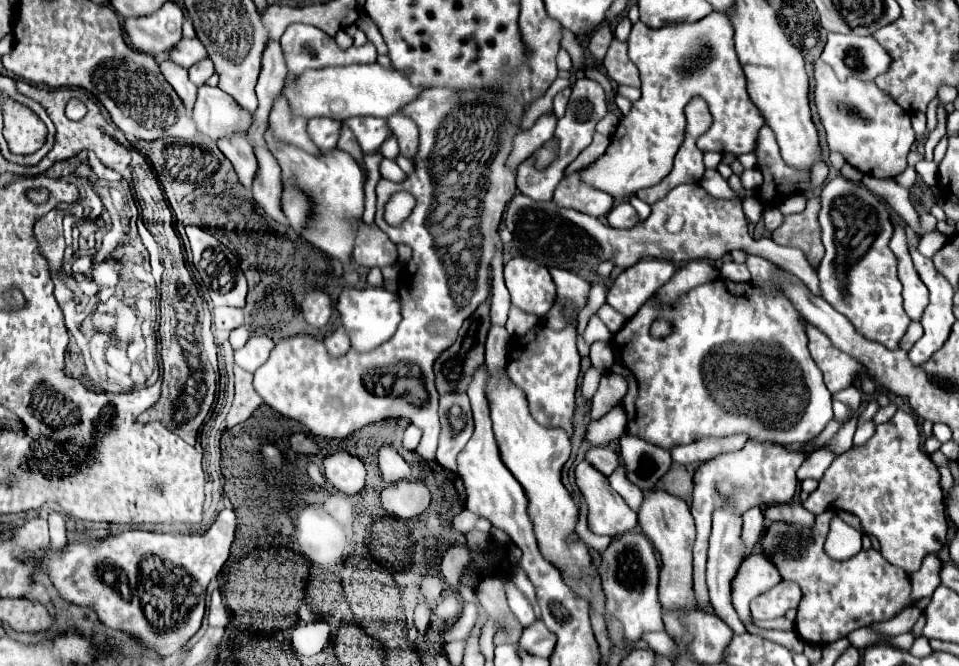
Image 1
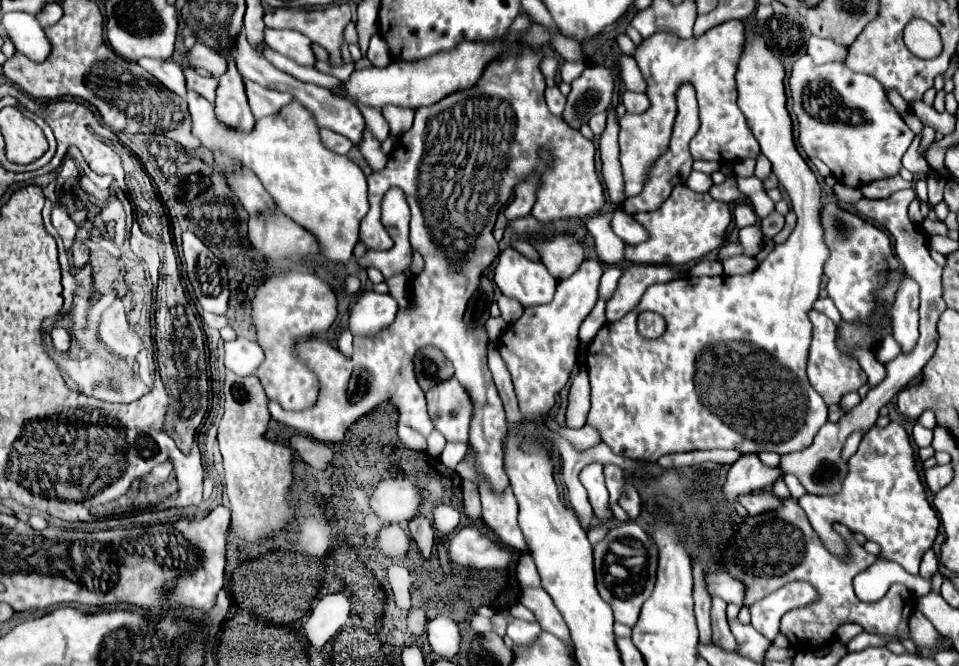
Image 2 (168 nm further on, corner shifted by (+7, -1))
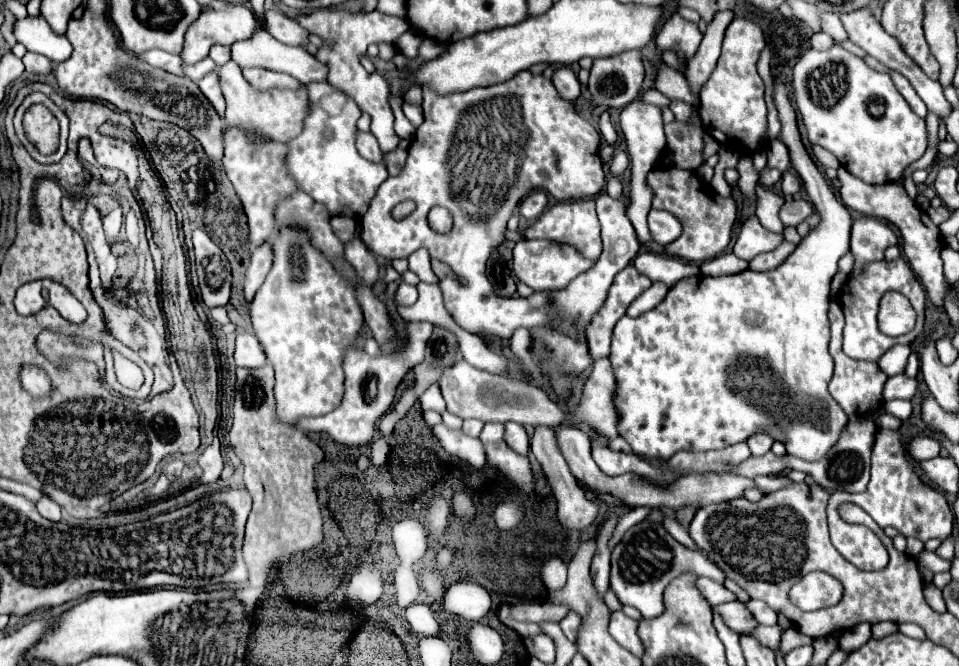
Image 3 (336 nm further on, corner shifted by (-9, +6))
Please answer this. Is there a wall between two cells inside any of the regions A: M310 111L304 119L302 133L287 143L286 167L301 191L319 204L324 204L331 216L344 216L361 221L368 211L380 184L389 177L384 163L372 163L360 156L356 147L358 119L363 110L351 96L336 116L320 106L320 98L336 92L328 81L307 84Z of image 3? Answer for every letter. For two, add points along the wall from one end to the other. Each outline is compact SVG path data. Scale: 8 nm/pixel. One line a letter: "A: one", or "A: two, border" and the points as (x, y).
A: one

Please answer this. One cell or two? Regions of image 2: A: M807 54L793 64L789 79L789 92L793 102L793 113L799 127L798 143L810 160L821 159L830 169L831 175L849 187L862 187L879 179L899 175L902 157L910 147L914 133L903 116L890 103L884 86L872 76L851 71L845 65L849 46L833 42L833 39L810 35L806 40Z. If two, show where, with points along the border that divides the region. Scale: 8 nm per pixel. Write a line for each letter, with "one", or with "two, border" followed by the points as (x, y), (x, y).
A: two, border (806, 54), (816, 63), (842, 62), (844, 64)

